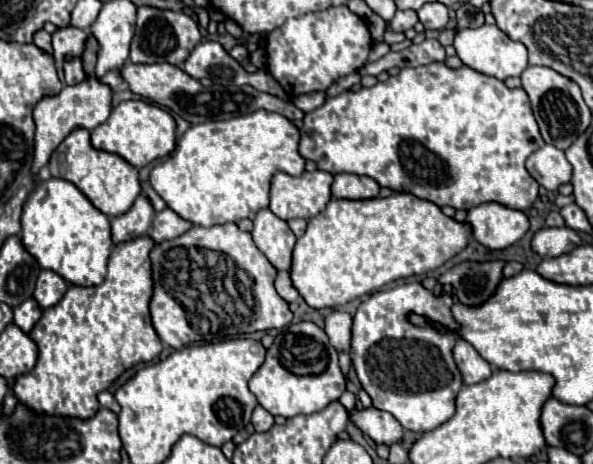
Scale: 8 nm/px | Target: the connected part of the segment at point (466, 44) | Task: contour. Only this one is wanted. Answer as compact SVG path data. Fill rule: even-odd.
M483 24L479 28L467 28L467 30L459 30L453 42L457 56L463 60L465 66L487 74L487 76L495 76L499 80L505 80L509 76L521 76L521 72L527 68L527 48L521 42L511 40L507 34L503 34L497 26L489 26Z

